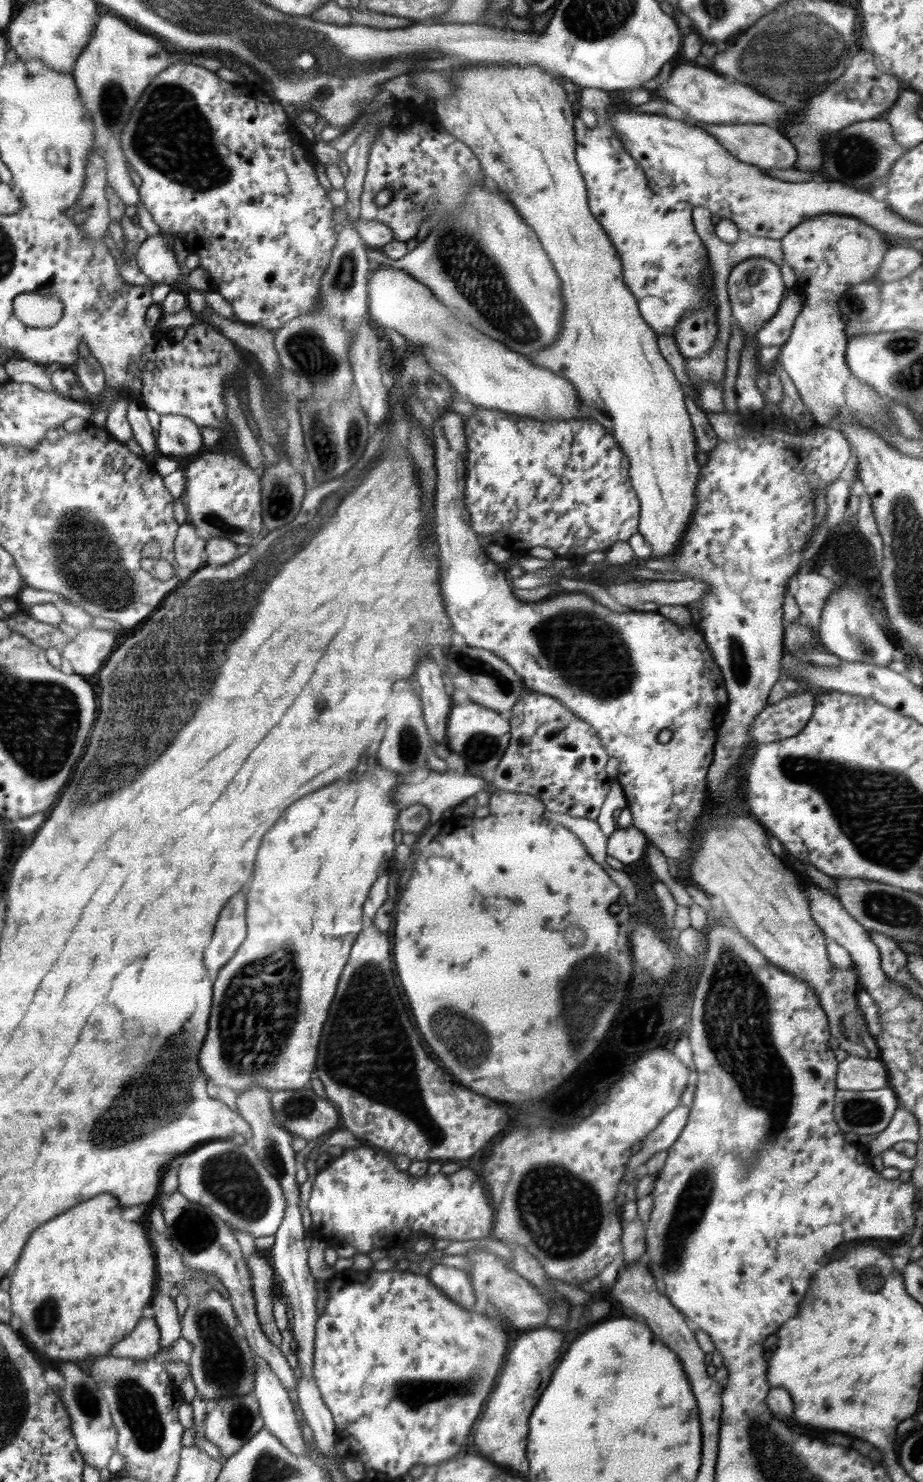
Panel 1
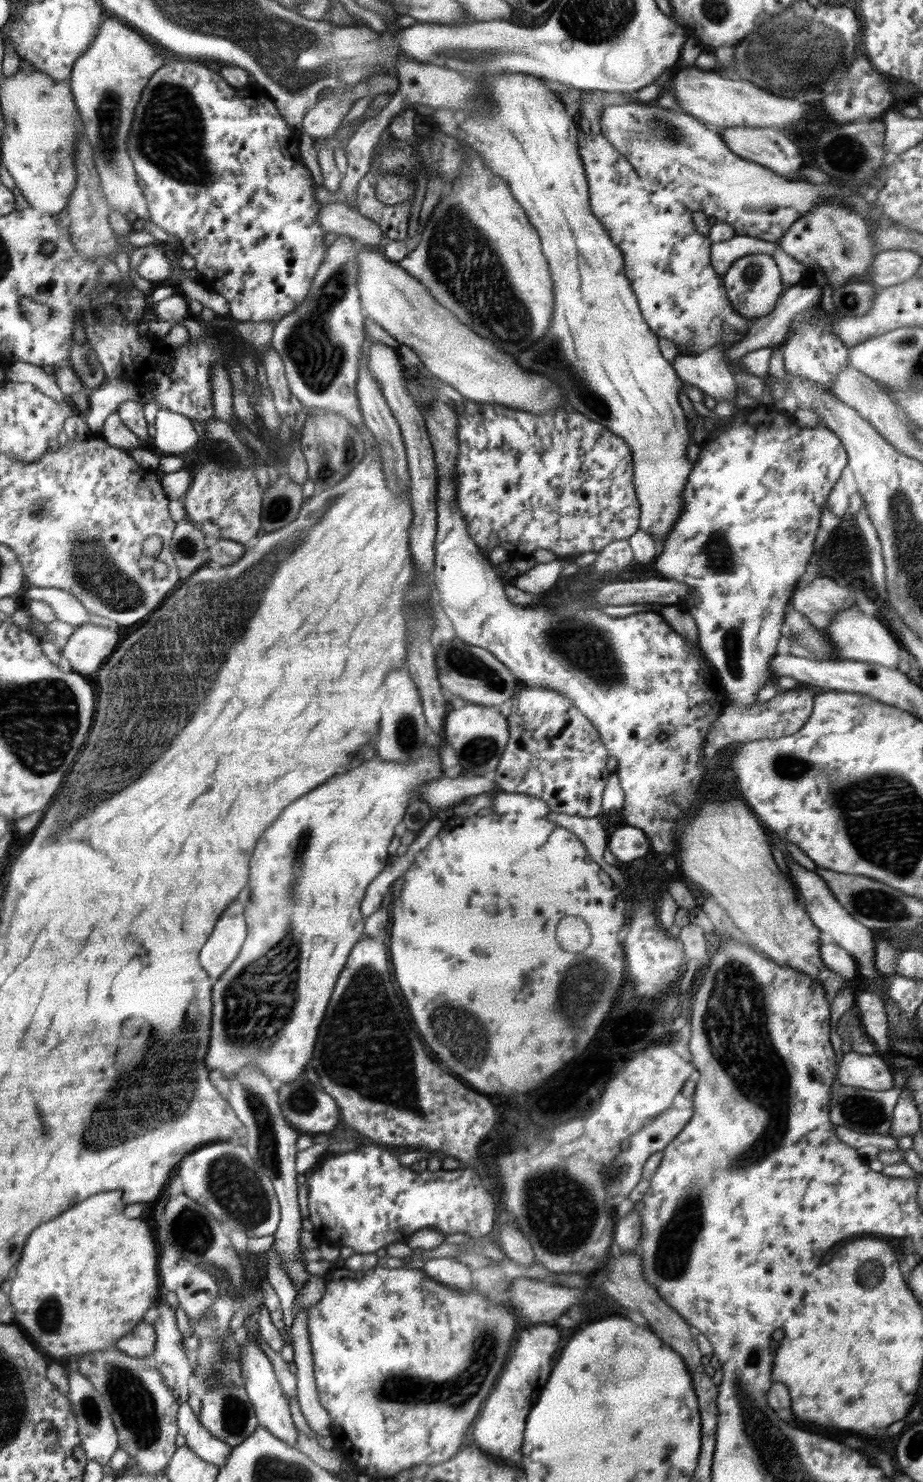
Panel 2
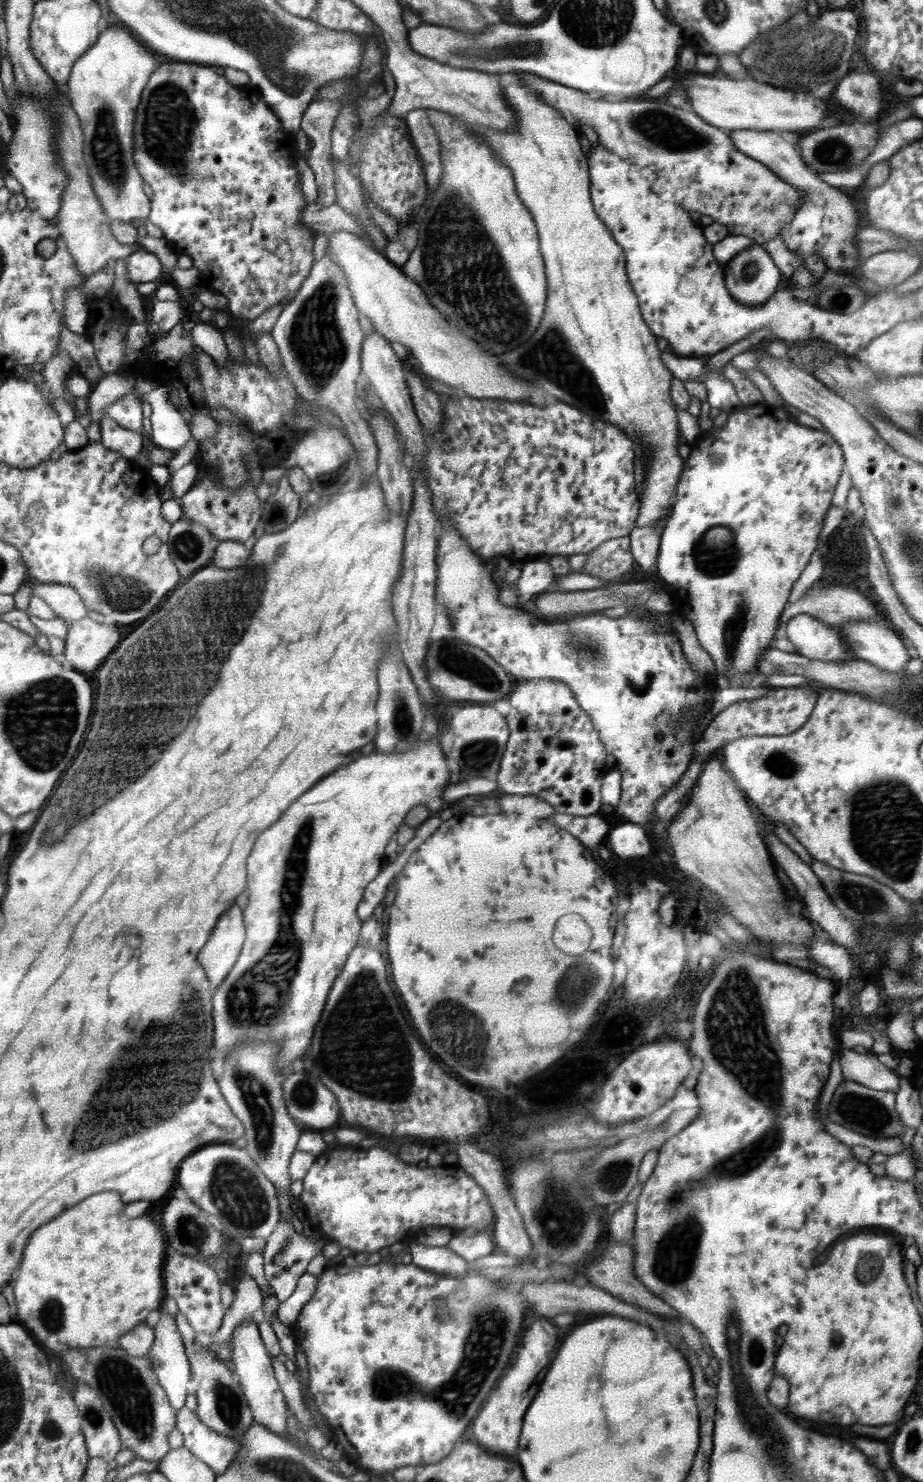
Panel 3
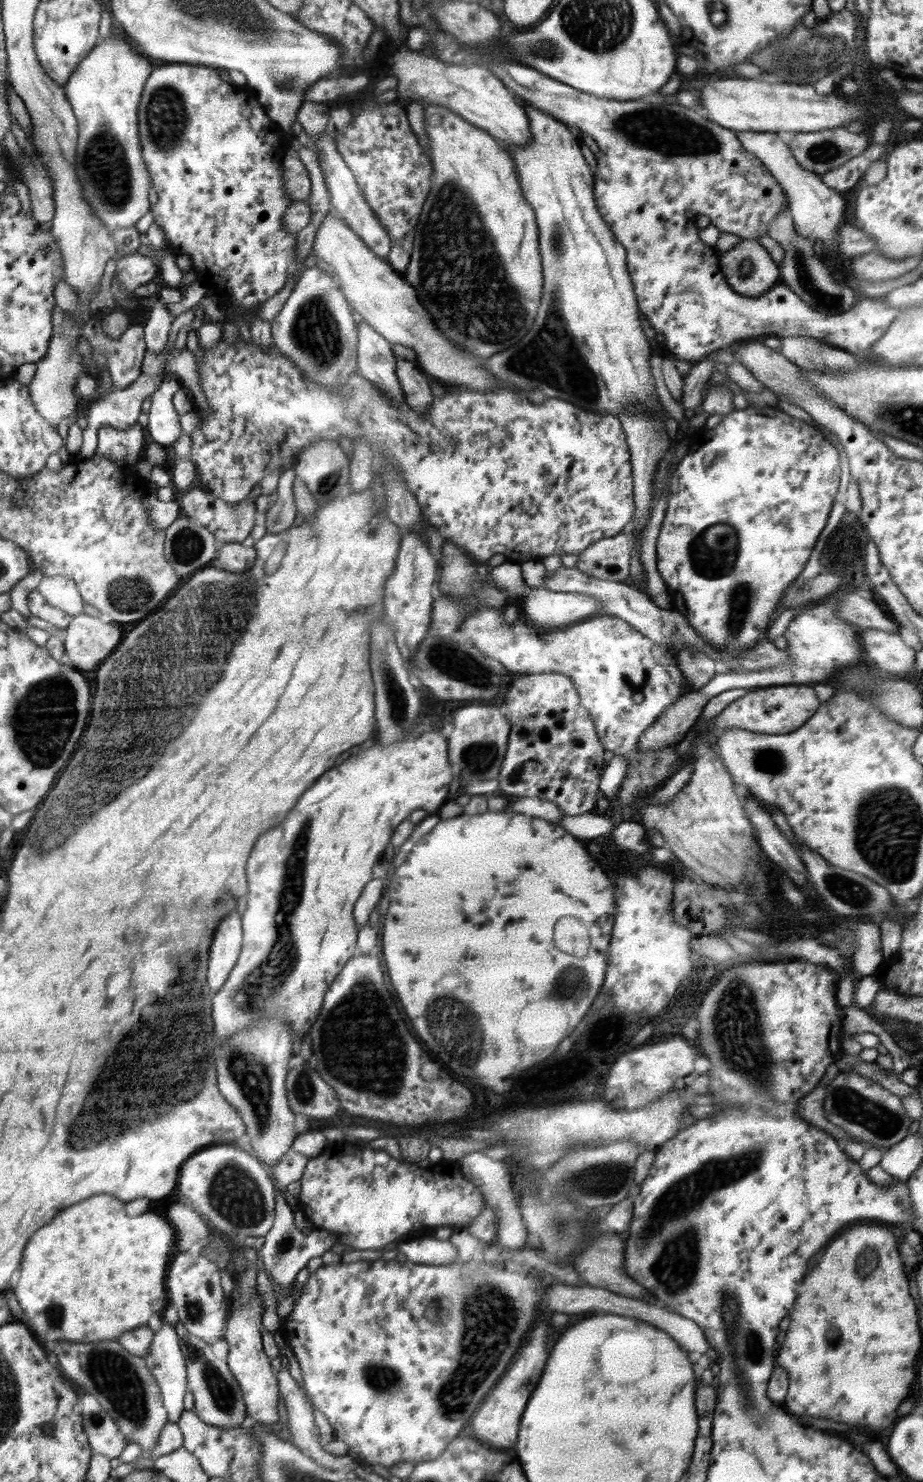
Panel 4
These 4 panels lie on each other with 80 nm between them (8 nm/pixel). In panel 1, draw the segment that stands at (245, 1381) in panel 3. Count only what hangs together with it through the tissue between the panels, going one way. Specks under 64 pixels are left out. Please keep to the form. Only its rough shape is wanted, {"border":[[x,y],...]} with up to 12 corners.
{"border":[[256,1358],[252,1395],[263,1427],[308,1454],[289,1392]]}

